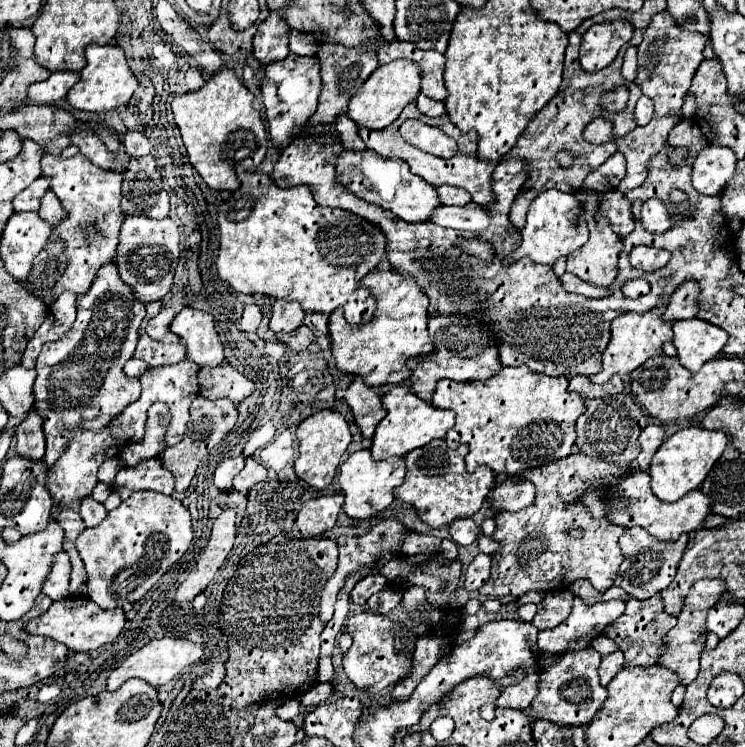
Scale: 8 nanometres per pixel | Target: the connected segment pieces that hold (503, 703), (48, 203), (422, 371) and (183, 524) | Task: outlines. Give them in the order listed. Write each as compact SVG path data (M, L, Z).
M524 677L518 685L506 687L502 695L498 697L498 707L508 707L508 709L528 709L528 701L536 695L536 677Z
M52 191L42 197L42 207L40 207L38 215L40 215L46 223L50 223L50 225L60 225L60 221L66 219L64 213L66 213L66 211L64 211L62 203L58 201L58 197L56 197Z
M430 317L428 333L434 343L434 349L428 357L422 357L418 367L412 369L411 388L420 399L430 401L434 387L440 379L452 381L484 381L500 369L498 347L492 333L486 333L484 327L476 323L472 317Z
M152 491L134 493L130 499L108 513L100 527L84 529L76 539L76 549L88 571L88 597L102 609L128 607L140 601L152 585L188 551L192 541L192 521L188 509L170 495L160 495Z

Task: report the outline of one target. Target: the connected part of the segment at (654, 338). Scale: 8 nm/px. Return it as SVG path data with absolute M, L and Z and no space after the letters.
M656 307L644 315L638 313L622 313L612 321L612 337L610 343L602 355L602 371L592 375L592 383L606 383L612 375L620 375L626 381L626 375L630 375L636 367L640 367L646 359L654 355L662 355L662 343L672 341L672 323L662 321L664 307Z

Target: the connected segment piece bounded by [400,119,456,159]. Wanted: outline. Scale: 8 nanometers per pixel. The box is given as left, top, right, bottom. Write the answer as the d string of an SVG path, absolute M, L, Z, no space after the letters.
M416 119L406 121L400 127L400 135L414 147L422 149L424 153L442 157L442 159L450 159L456 155L456 143L446 137L444 133L440 133L440 129L434 129L430 125L424 125Z

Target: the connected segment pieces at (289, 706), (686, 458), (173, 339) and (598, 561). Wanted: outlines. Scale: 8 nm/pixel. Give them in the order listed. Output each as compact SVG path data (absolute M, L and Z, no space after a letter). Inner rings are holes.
M288 699L286 703L282 703L280 707L278 707L278 717L280 719L296 719L298 717L298 713L300 713L300 701L298 699Z
M688 427L672 437L668 437L660 449L652 457L652 465L648 469L652 477L652 491L660 501L674 503L682 499L688 491L702 485L718 457L722 455L724 447L728 443L728 437L722 431L706 431L704 427Z
M162 307L162 311L148 321L146 333L148 333L152 339L162 341L162 343L178 343L180 337L176 337L176 335L168 329L172 319L174 319L174 311L172 311L170 307Z
M578 451L560 461L528 469L522 475L508 475L510 481L532 481L536 487L536 503L518 513L502 511L495 515L496 530L492 538L501 546L492 565L492 583L490 587L484 587L484 595L520 597L532 589L568 589L576 579L588 579L598 591L612 587L622 563L618 539L624 533L624 527L606 517L594 519L582 503L582 495L594 483L598 487L616 485L618 479L632 471L634 463L592 461L592 457ZM572 527L582 527L580 539L566 535Z

